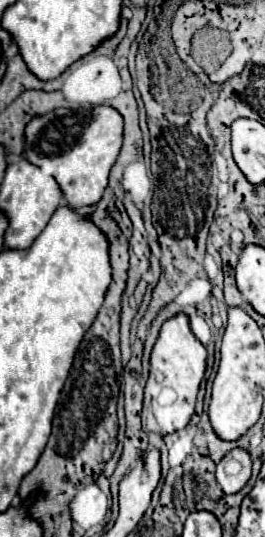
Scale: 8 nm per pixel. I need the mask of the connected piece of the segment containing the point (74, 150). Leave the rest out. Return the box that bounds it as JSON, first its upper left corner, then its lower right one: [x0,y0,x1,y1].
[24,105,124,209]

